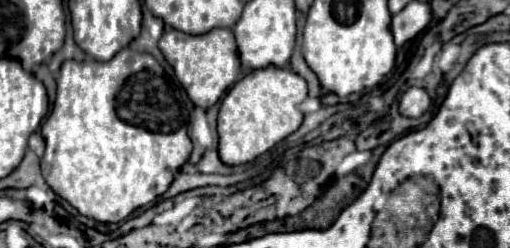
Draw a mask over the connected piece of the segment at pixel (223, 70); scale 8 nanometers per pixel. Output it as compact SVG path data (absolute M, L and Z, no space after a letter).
M166 28L158 48L162 50L166 62L174 68L178 82L190 94L190 100L200 108L214 106L222 94L236 82L240 72L240 58L232 30L228 28L214 28L206 34L186 34L176 28Z

